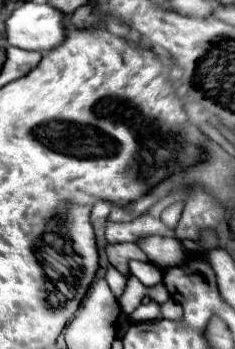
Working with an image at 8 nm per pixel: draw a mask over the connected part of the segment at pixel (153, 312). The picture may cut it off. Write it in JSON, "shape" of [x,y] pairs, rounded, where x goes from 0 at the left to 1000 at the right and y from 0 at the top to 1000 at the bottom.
{"shape":[[[643,865],[634,877],[583,883],[583,894],[566,894],[566,905],[557,905],[566,923],[617,923],[617,917],[660,917],[660,911],[685,911],[677,871],[660,871],[660,865]]]}

